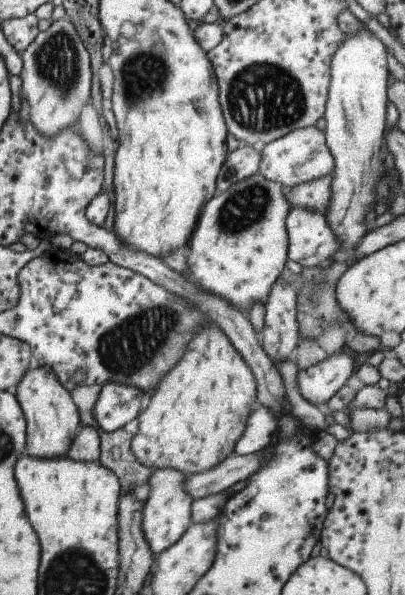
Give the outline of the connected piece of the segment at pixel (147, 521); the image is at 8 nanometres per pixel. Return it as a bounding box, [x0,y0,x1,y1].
[141,468,192,554]

